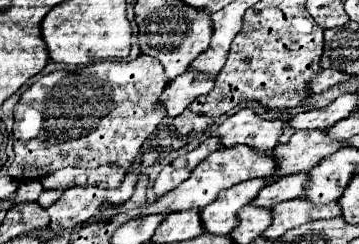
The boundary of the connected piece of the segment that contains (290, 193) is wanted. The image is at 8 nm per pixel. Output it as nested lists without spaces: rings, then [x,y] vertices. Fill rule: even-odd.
[[[295,173],[287,177],[279,177],[277,181],[269,183],[259,191],[259,197],[255,197],[253,205],[277,205],[281,201],[297,199],[305,193],[305,187],[309,183],[309,173]]]

